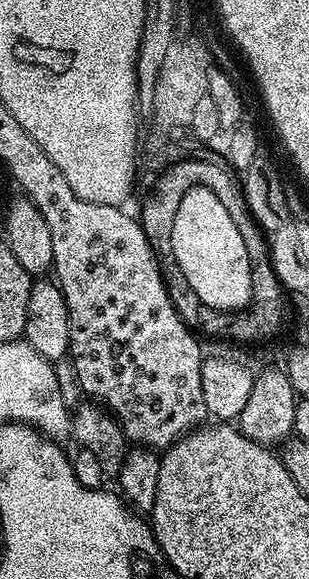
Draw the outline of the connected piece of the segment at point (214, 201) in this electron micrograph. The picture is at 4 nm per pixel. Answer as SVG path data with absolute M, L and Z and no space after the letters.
M196 185L178 203L178 215L174 215L172 250L186 283L205 309L242 311L252 300L252 268L246 243L242 243L242 231L230 219L230 211L214 191Z

